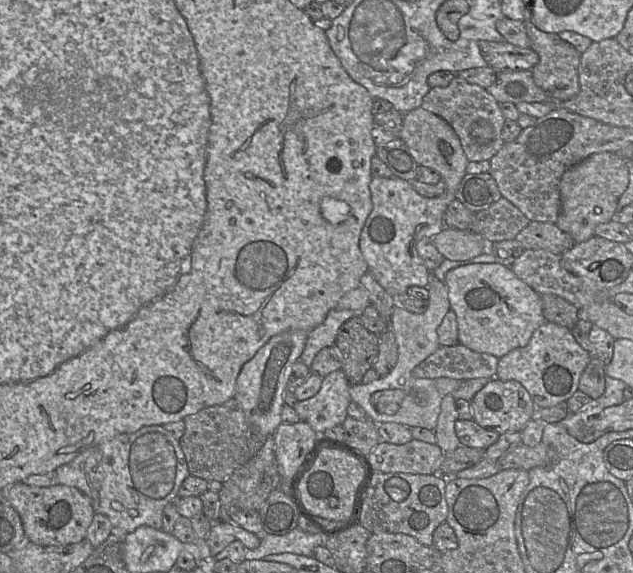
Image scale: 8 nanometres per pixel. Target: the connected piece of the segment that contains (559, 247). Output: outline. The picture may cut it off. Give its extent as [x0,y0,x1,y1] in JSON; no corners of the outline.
[515,222,576,255]

